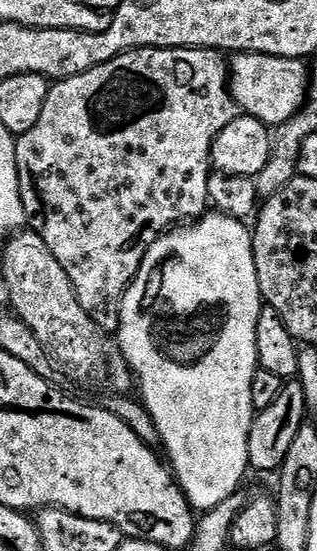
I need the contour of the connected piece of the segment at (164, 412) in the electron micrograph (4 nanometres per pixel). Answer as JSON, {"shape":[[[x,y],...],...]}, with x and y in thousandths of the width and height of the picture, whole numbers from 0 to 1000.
{"shape":[[[685,383],[653,385],[647,390],[625,396],[621,401],[609,405],[577,407],[571,412],[552,412],[536,417],[530,423],[511,425],[508,430],[492,434],[492,441],[479,441],[479,448],[454,463],[448,472],[448,483],[442,492],[423,503],[423,512],[404,521],[404,528],[391,535],[391,550],[385,552],[385,583],[372,588],[372,603],[366,606],[366,617],[375,626],[385,628],[385,641],[397,648],[401,659],[410,662],[413,670],[423,673],[423,682],[442,693],[442,706],[448,699],[448,715],[442,715],[442,726],[451,735],[457,735],[464,746],[473,750],[473,757],[486,764],[486,773],[498,784],[498,800],[505,808],[514,808],[524,813],[521,828],[530,831],[530,842],[562,875],[568,886],[587,893],[587,904],[599,907],[603,918],[615,926],[647,927],[681,920],[694,913],[707,913],[707,906],[719,906],[738,895],[754,893],[763,871],[773,869],[776,858],[789,851],[789,828],[782,826],[782,797],[789,795],[789,777],[801,766],[808,755],[808,744],[801,733],[795,731],[795,688],[817,673],[814,659],[814,632],[808,630],[808,593],[814,592],[814,581],[826,570],[833,559],[833,548],[826,544],[826,530],[820,528],[820,514],[814,512],[814,501],[808,499],[808,470],[801,468],[801,432],[795,428],[792,417],[776,416],[779,403],[773,399],[722,394],[716,387],[691,387]]]}

